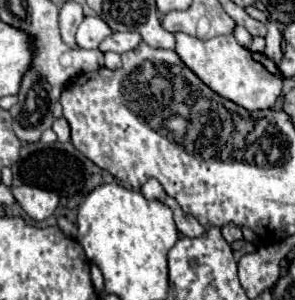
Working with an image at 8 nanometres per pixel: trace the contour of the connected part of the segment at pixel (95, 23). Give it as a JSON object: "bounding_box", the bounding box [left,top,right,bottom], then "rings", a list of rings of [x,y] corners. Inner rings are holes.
{"bounding_box":[76,16,112,48],"rings":[[[88,16],[78,26],[76,44],[80,48],[96,48],[108,34],[112,34],[112,30],[106,26],[106,22],[102,22],[98,16]]]}

